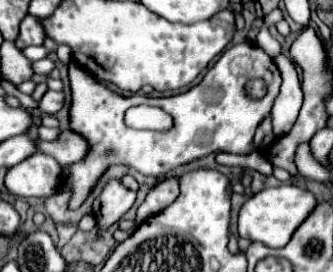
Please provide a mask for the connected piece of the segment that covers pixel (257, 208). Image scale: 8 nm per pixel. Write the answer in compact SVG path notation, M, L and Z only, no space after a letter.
M281 184L277 188L265 188L247 200L239 212L239 234L253 242L263 242L271 248L283 248L293 232L307 220L307 216L317 206L317 198L303 186Z

